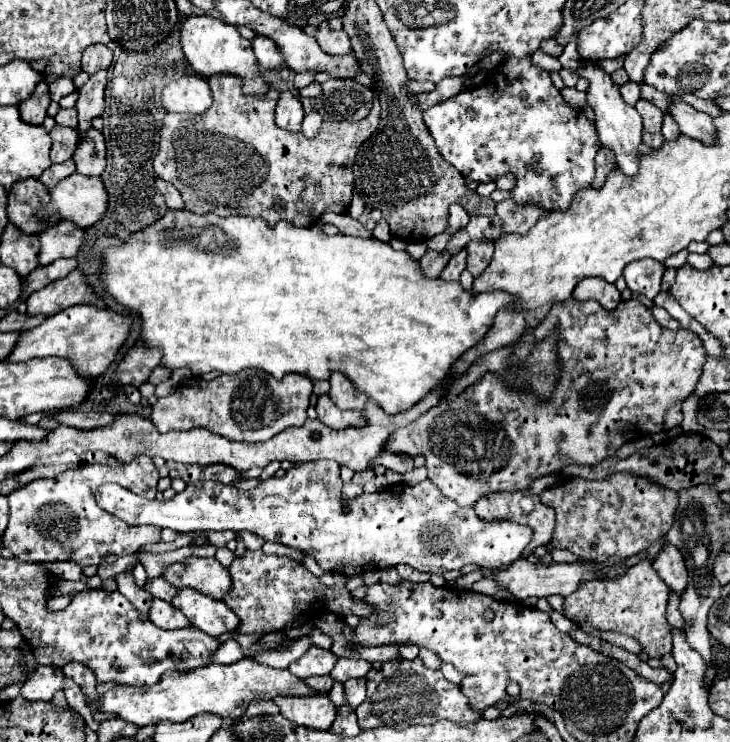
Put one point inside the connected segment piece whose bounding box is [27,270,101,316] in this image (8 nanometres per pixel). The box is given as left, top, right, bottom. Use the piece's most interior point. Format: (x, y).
(72, 290)

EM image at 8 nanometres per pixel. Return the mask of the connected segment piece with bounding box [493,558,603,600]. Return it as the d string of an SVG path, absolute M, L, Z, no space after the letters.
M527 558L517 560L513 566L497 572L493 576L495 584L505 588L505 590L509 590L513 594L513 598L517 598L517 600L525 600L529 596L535 596L535 598L543 596L543 598L547 598L551 594L567 596L567 594L571 594L579 586L581 580L591 580L591 578L603 578L603 576L595 574L593 568L585 568L585 566L577 564L577 562L575 564L557 564L557 562L553 562L553 564L545 566L545 564L533 564Z

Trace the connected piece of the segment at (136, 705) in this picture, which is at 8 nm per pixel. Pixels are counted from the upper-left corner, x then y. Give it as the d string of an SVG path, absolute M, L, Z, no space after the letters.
M243 658L233 664L209 664L205 668L195 668L195 672L165 672L161 680L153 686L129 686L129 684L115 684L111 686L103 698L93 702L95 710L103 710L115 714L117 718L131 722L135 726L155 724L159 720L171 722L185 722L193 716L203 712L217 714L221 718L237 720L245 714L247 704L251 700L273 700L277 694L281 696L303 696L301 692L311 692L303 680L291 676L289 670L271 668L265 664L257 664L251 658Z

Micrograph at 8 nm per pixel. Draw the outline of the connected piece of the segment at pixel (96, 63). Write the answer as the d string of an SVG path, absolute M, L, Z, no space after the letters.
M93 44L83 52L81 66L87 74L93 74L99 68L107 68L111 64L111 60L113 60L113 52L105 44Z

